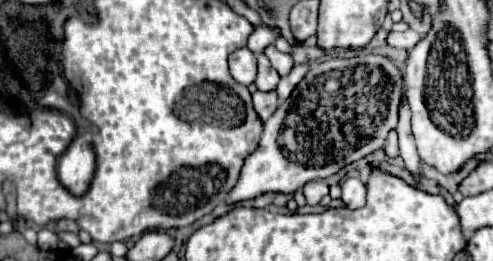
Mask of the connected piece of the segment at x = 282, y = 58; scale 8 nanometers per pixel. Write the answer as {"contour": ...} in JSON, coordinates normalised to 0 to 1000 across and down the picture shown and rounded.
{"contour":[[[546,172],[546,180],[538,188],[538,211],[546,218],[550,249],[562,264],[562,280],[566,280],[570,295],[582,287],[582,280],[594,264],[594,218],[590,218],[590,203],[570,203],[570,195],[562,195],[558,172]]]}

